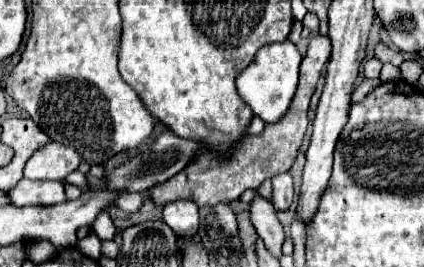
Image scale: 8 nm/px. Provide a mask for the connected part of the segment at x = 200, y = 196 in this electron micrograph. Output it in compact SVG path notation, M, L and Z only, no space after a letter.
M316 35L312 37L308 45L308 53L302 59L300 65L300 83L296 89L296 95L292 99L292 105L288 107L288 113L272 125L266 125L260 135L244 135L226 155L218 155L212 151L200 153L188 169L182 169L182 173L176 173L176 177L168 179L164 185L156 185L150 191L150 197L156 207L164 207L166 203L178 201L178 199L190 199L198 207L204 205L218 205L218 203L230 203L240 197L242 191L246 189L258 189L264 179L270 179L278 173L290 171L292 163L296 161L298 149L302 145L302 137L308 127L308 107L310 107L310 97L314 93L316 81L322 73L322 67L328 61L330 53L330 39Z

